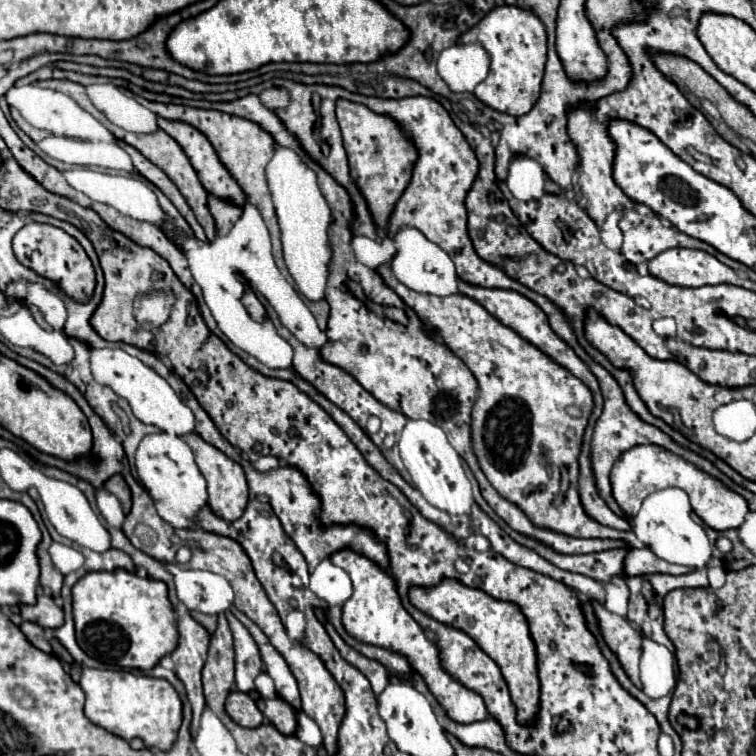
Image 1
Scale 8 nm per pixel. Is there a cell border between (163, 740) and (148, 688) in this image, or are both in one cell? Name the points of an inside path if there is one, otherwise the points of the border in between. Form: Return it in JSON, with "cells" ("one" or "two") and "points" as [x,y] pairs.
{"cells":"one","points":[[154,714]]}

